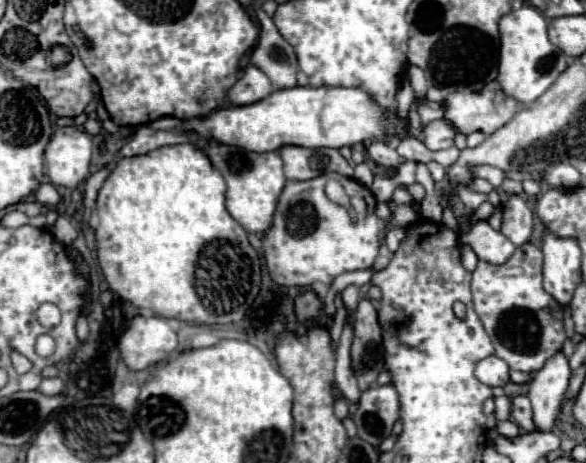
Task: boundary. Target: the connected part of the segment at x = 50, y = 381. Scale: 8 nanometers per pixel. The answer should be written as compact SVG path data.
M43 378L43 382L41 382L41 386L37 388L39 392L45 392L47 396L57 396L57 394L61 394L63 392L63 380L61 378Z

